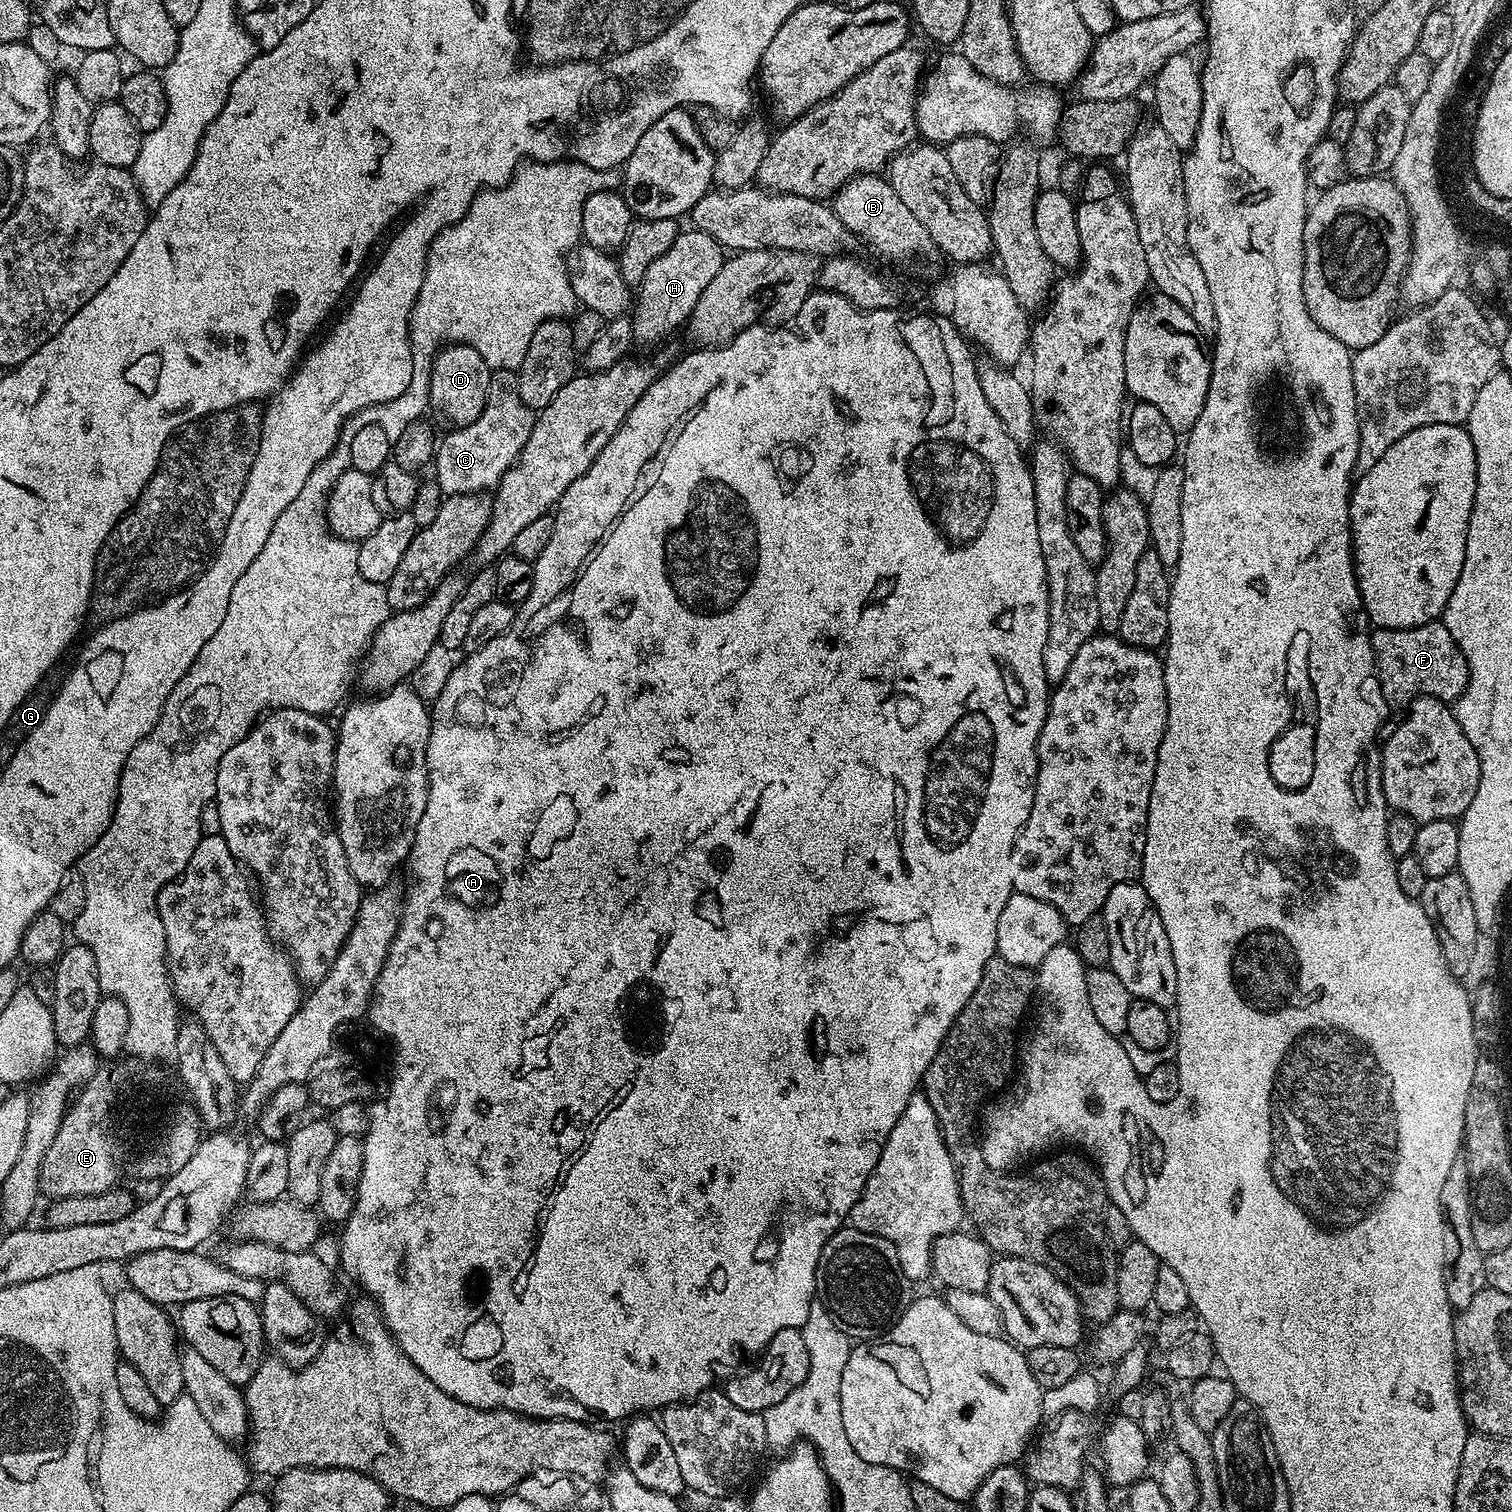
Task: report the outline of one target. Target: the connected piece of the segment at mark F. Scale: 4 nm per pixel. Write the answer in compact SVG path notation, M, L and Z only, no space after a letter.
M1440 620L1413 628L1376 628L1372 632L1376 652L1376 676L1390 706L1411 705L1419 696L1455 702L1468 685L1468 663L1450 630Z

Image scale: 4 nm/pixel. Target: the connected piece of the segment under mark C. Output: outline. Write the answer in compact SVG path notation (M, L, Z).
M493 371L490 378L490 394L486 394L486 406L470 426L451 429L444 441L439 441L435 449L434 467L436 473L434 479L444 496L457 496L458 494L484 494L489 490L495 490L500 484L500 479L515 464L516 459L522 454L522 448L526 446L526 438L530 438L532 421L534 419L533 409L528 408L518 394L518 382L516 372Z

